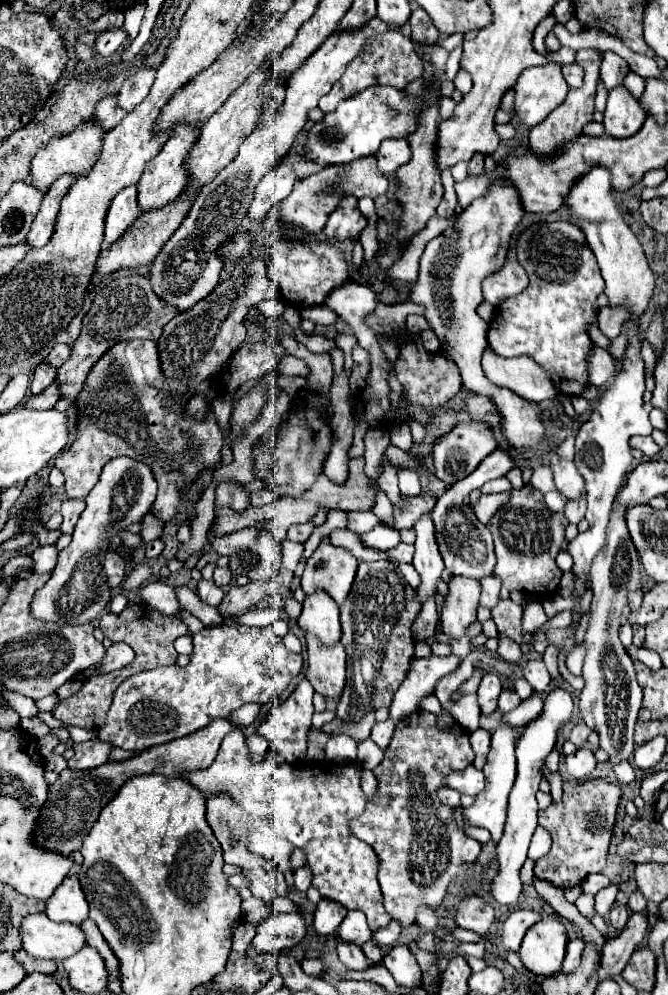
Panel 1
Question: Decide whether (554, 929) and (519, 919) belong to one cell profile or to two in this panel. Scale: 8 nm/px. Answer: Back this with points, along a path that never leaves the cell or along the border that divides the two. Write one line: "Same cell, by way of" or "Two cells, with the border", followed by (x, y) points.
Two cells, with the border (518, 953), (520, 951), (524, 936), (528, 933), (528, 930), (534, 924), (536, 924), (536, 922), (539, 922), (541, 920), (541, 917), (543, 915)

